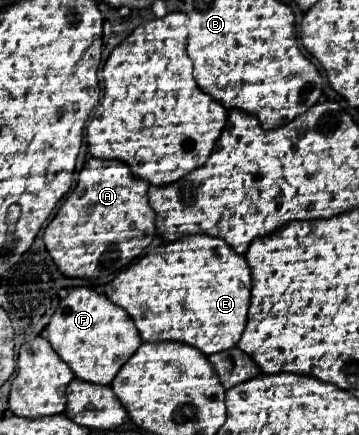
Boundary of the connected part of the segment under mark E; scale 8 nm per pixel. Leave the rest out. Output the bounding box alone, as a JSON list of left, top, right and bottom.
[104,235,252,355]

